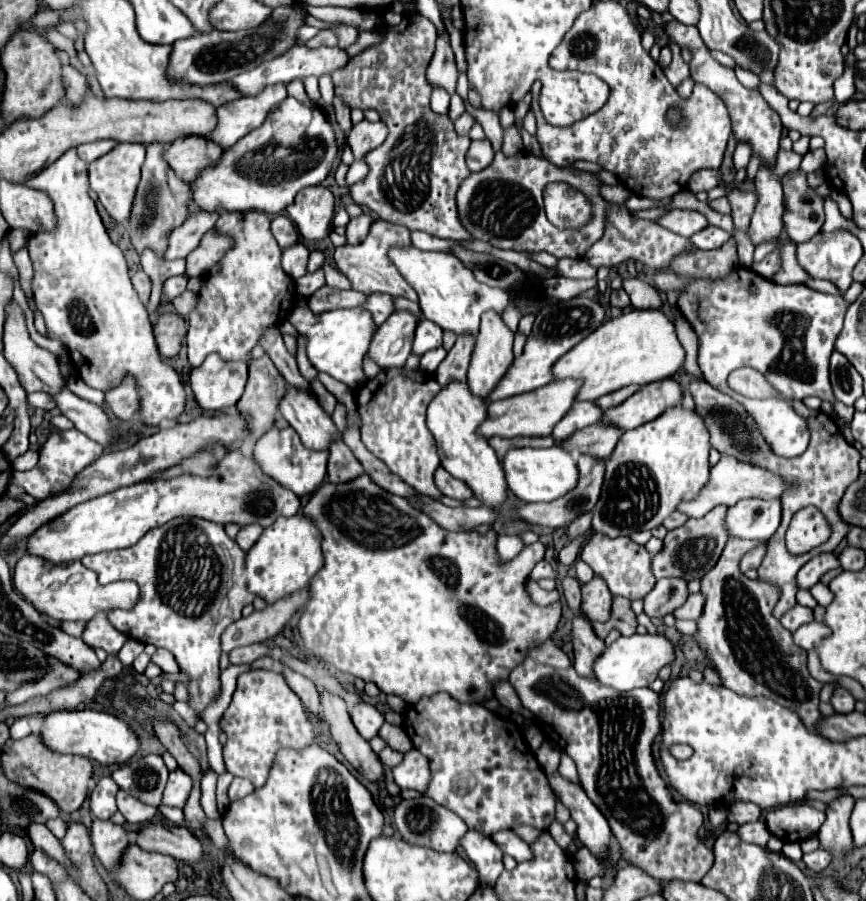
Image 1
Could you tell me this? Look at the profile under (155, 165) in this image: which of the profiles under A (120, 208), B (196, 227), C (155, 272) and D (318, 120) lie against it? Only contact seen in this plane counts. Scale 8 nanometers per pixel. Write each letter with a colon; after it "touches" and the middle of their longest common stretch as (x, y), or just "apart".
A: touches (138, 185)
B: touches (169, 234)
C: touches (152, 250)
D: touches (191, 191)

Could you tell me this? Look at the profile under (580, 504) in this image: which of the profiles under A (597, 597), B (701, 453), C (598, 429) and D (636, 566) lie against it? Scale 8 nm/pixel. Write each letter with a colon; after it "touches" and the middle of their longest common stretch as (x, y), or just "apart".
A: apart
B: touches (601, 486)
C: touches (591, 455)
D: apart

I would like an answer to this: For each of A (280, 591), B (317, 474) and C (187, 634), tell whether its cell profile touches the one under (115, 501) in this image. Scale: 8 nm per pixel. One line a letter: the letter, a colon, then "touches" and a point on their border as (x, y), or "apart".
A: touches (280, 517)
B: touches (273, 476)
C: touches (152, 529)

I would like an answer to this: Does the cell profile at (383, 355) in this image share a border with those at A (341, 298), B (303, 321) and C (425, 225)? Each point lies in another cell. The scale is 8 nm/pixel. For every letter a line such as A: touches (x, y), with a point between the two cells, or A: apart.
A: apart
B: touches (371, 340)
C: apart

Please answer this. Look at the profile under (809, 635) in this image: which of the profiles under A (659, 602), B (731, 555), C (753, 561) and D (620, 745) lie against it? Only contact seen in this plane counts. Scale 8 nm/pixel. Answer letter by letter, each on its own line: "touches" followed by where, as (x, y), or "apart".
A: apart
B: touches (796, 643)
C: apart
D: apart

